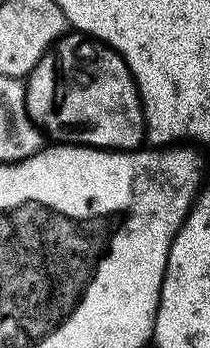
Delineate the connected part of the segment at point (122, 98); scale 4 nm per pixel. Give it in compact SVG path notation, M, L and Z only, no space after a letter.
M69 31L57 45L47 52L25 81L25 107L27 117L57 143L88 145L91 149L133 151L140 141L146 140L145 113L141 109L141 96L129 74L127 63L116 50L109 49L94 37Z

